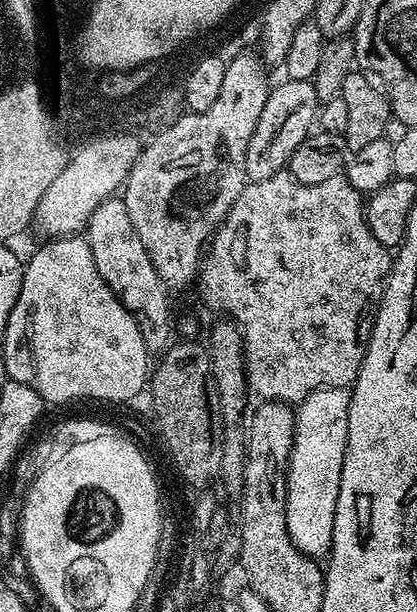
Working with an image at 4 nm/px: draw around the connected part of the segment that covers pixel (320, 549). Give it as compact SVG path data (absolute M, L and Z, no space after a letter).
M348 387L325 388L314 390L295 410L295 439L291 445L291 459L285 464L285 520L293 544L308 558L316 560L331 553L337 492L341 492L341 468L345 464L345 444L349 440L350 403Z

